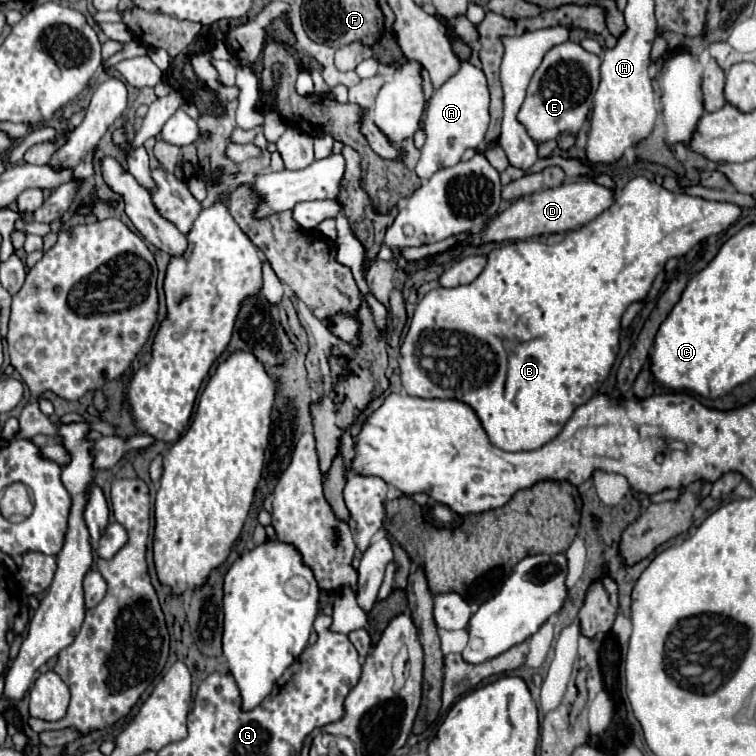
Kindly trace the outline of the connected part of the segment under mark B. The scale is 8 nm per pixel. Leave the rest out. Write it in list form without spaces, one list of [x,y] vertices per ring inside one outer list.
[[[634,177],[626,183],[624,189],[620,189],[614,205],[610,209],[606,209],[600,217],[596,217],[596,221],[590,221],[586,225],[582,225],[580,229],[568,231],[564,241],[556,243],[556,245],[546,245],[540,241],[514,241],[508,243],[504,247],[496,247],[488,253],[488,263],[484,267],[484,271],[468,285],[458,285],[452,289],[446,287],[438,287],[432,289],[416,307],[412,323],[408,327],[408,333],[400,345],[400,357],[398,357],[398,375],[402,381],[402,387],[408,395],[414,397],[424,397],[424,399],[456,399],[462,401],[466,405],[470,405],[474,409],[474,413],[478,415],[488,439],[492,445],[496,445],[498,449],[504,451],[532,451],[542,447],[544,443],[552,441],[564,421],[568,421],[568,417],[574,413],[576,407],[584,405],[588,399],[592,399],[598,391],[598,387],[604,383],[604,379],[610,373],[612,363],[616,361],[618,355],[618,341],[620,341],[620,319],[622,313],[626,311],[626,307],[634,301],[642,301],[650,287],[654,277],[664,269],[664,263],[670,257],[682,257],[686,255],[692,247],[696,247],[700,241],[704,241],[710,235],[722,233],[726,231],[730,225],[734,225],[738,221],[742,213],[742,207],[734,205],[734,203],[720,203],[720,201],[706,201],[700,197],[692,197],[692,195],[684,195],[684,193],[672,193],[668,189],[664,189],[658,183],[648,181],[646,177]]]

